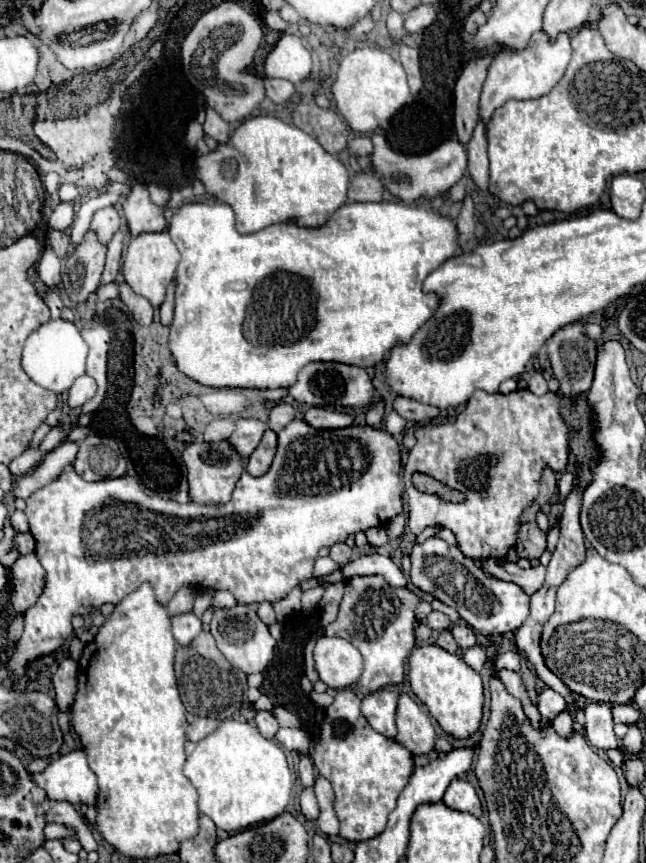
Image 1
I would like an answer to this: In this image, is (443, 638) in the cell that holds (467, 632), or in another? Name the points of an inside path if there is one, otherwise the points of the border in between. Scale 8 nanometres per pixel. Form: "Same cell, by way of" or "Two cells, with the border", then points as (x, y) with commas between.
Two cells, with the border (450, 630), (452, 632), (452, 635), (454, 636), (454, 639), (456, 640), (456, 643), (460, 646), (461, 650)

